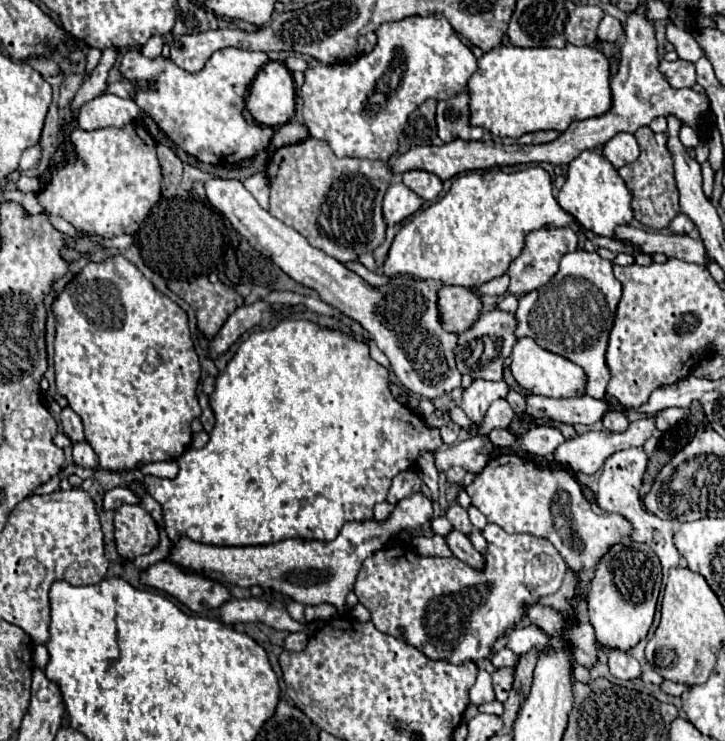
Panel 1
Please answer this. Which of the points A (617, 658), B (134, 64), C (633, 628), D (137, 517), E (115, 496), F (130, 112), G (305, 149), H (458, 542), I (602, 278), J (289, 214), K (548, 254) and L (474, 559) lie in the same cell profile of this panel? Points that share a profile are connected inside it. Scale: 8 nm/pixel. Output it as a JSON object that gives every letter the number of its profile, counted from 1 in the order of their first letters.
{"A":1,"B":2,"C":3,"D":4,"E":5,"F":6,"G":7,"H":8,"I":9,"J":7,"K":10,"L":8}

